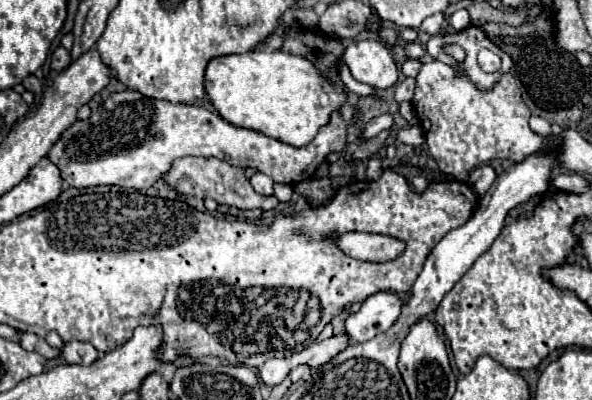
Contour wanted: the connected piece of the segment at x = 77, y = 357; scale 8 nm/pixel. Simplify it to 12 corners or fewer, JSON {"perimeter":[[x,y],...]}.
{"perimeter":[[65,342],[69,364],[91,364],[99,352],[89,342]]}

